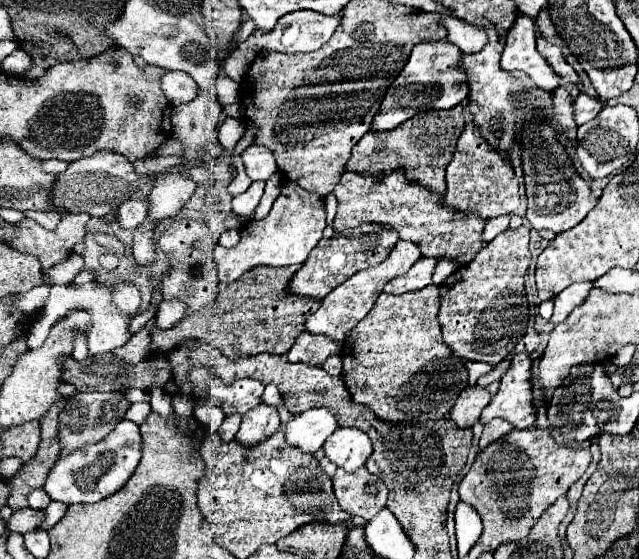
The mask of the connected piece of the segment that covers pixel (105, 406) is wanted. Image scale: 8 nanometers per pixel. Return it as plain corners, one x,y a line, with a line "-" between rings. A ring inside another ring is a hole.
90,392
90,394
74,394
64,410
60,412
60,440
62,440
62,454
78,450
84,444
94,444
108,436
116,424
124,418
130,402
126,400
124,392

